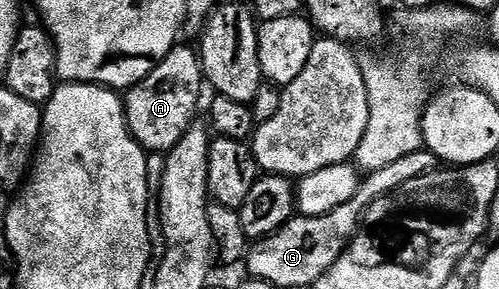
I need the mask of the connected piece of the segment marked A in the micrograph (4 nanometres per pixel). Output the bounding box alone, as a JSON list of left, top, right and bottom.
[123,47,205,154]

